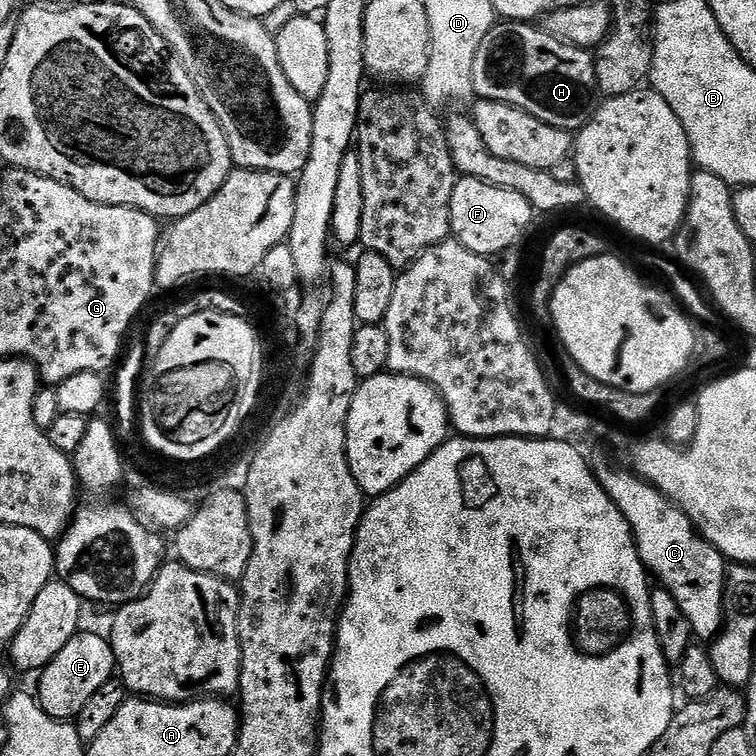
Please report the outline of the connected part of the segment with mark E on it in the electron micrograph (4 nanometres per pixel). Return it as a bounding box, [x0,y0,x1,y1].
[38,630,117,722]

